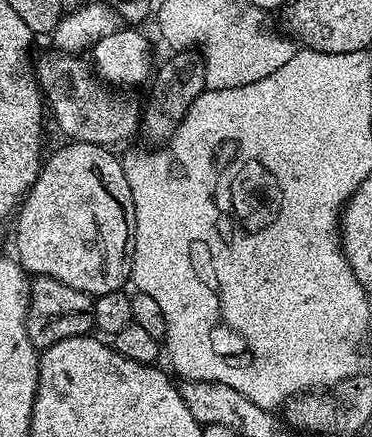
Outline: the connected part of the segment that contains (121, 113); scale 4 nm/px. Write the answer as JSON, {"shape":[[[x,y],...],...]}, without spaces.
{"shape":[[[50,53],[34,60],[33,70],[39,81],[46,106],[55,114],[55,123],[59,131],[68,140],[76,143],[92,143],[98,147],[110,148],[111,143],[123,143],[131,139],[141,127],[141,107],[133,100],[126,99],[118,90],[106,91],[99,87],[91,71],[83,67],[82,58],[64,57],[59,53]]]}

